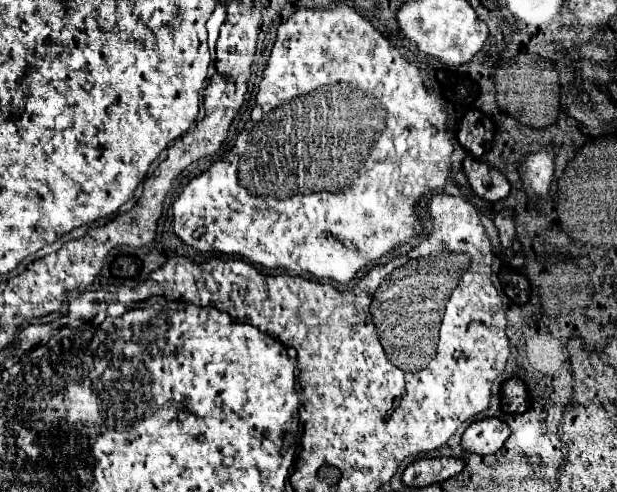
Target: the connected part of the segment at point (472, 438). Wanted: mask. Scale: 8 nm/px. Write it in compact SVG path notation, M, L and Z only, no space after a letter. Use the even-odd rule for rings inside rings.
M481 419L467 427L461 437L461 447L465 453L491 455L503 447L509 437L509 427L499 419Z

